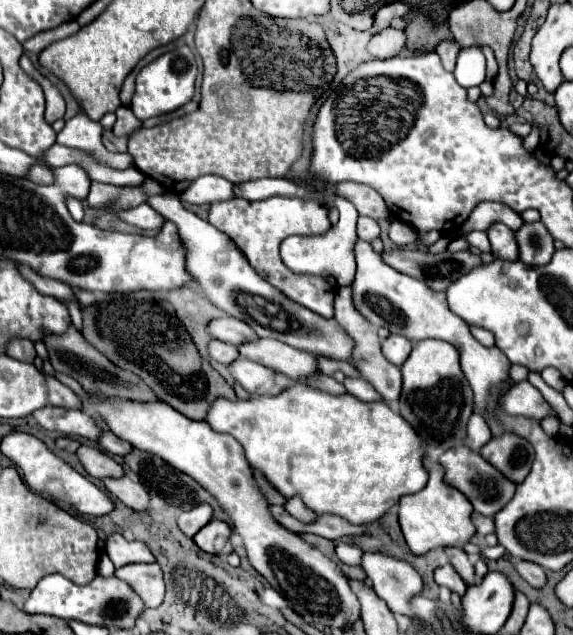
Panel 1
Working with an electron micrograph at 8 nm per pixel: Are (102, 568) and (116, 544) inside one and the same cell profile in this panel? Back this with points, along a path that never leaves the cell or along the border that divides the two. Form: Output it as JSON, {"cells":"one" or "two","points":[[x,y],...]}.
{"cells":"two","points":[[104,550],[108,554],[109,558],[113,561],[113,564],[115,564],[115,568],[117,569]]}

